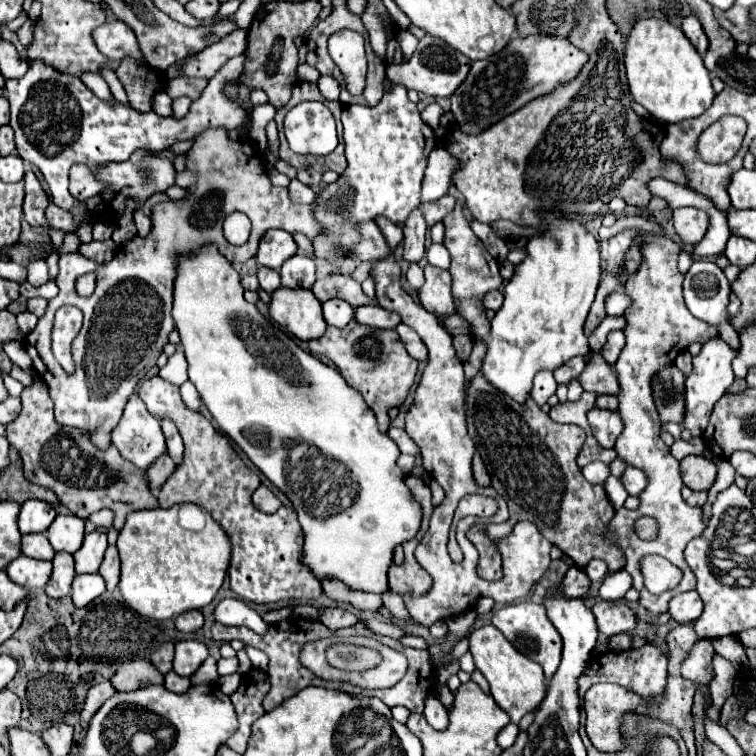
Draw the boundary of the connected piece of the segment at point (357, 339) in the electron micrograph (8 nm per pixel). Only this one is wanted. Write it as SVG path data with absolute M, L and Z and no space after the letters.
M352 320L346 328L328 326L326 334L316 340L310 340L308 346L312 354L328 358L340 370L342 378L352 388L356 388L364 396L366 404L374 410L380 432L388 432L390 426L388 410L394 406L402 406L418 372L418 362L412 360L412 356L408 356L404 344L400 344L398 332L376 330Z

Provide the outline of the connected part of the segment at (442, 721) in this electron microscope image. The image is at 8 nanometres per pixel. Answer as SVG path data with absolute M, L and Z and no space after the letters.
M430 696L424 708L424 716L428 720L428 724L436 726L436 730L446 730L448 726L448 712L444 710L444 706L440 704L440 700L436 696Z

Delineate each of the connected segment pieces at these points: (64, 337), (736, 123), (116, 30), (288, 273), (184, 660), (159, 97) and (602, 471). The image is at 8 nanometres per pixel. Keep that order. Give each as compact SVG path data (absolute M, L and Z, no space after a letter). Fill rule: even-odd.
M63 306L55 314L52 331L52 352L60 366L74 372L72 340L76 338L83 323L83 313L77 307Z
M728 115L707 128L698 140L698 152L705 162L724 163L738 152L747 124L743 118Z
M120 20L106 22L106 24L98 26L94 30L94 42L96 42L98 50L108 60L118 60L120 62L124 58L132 58L140 64L146 64L134 32Z
M292 256L280 268L282 286L286 288L312 288L316 282L316 262L308 256Z
M182 640L176 642L176 656L174 656L174 672L180 676L192 676L200 664L206 660L208 648L198 640Z
M164 90L154 94L154 98L152 98L152 110L156 114L162 114L162 116L170 116L172 114L172 100L168 98L168 94Z
M590 462L588 466L582 468L584 478L592 484L604 484L606 478L610 476L610 466L604 462Z

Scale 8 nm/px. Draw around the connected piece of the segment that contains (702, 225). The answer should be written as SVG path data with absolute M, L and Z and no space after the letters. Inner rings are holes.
M696 208L674 210L672 222L684 244L698 244L708 230L708 214Z

